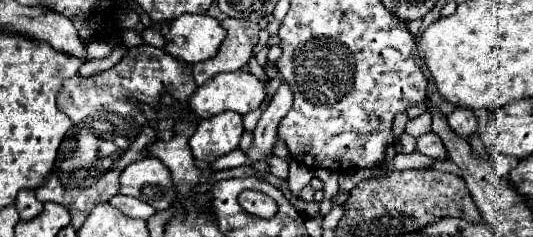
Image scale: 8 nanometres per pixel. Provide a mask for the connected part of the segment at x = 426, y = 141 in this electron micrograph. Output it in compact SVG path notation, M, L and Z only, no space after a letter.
M426 133L426 135L420 135L416 139L416 149L428 157L434 157L434 159L446 159L446 147L442 143L442 139L436 135L436 133Z

